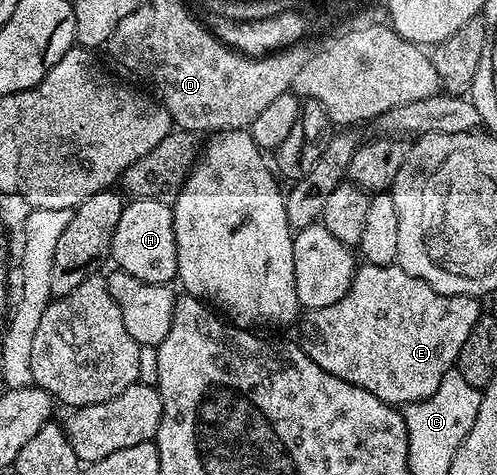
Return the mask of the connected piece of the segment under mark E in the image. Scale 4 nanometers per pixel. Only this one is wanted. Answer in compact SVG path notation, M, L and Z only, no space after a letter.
M363 264L356 269L349 292L345 292L345 296L341 296L341 300L337 300L337 304L329 304L326 308L308 310L302 315L301 321L298 323L300 326L297 344L305 352L305 356L309 356L309 360L313 360L313 364L317 364L317 368L329 372L329 376L337 376L337 380L345 380L357 388L365 388L365 392L373 392L373 396L377 396L377 400L390 402L396 408L403 408L409 402L420 402L433 396L433 392L437 392L437 388L441 386L441 380L444 376L449 371L456 369L461 348L465 344L465 340L469 340L469 332L473 332L473 324L477 324L477 320L481 317L479 302L478 297L470 294L442 294L437 292L433 288L429 288L429 284L425 284L425 280L417 280L417 276L409 276L409 272L405 272L398 264L394 266Z

